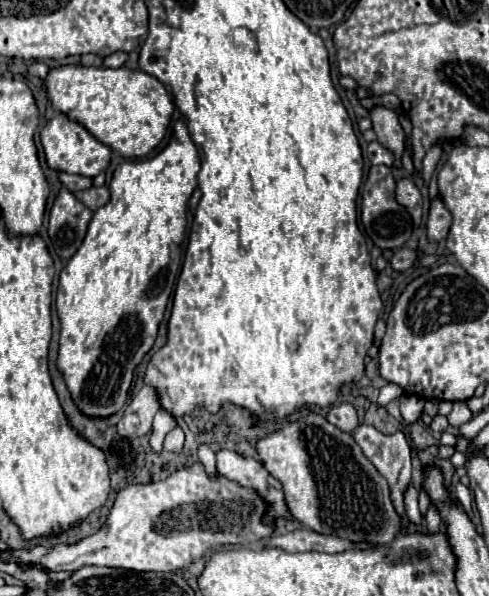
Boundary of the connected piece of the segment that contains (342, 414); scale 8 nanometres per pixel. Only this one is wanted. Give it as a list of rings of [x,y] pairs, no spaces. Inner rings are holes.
[[[339,405],[339,407],[331,407],[329,411],[329,417],[327,417],[335,427],[339,427],[341,431],[345,433],[353,433],[357,427],[359,427],[359,419],[357,419],[357,413],[351,405]]]

